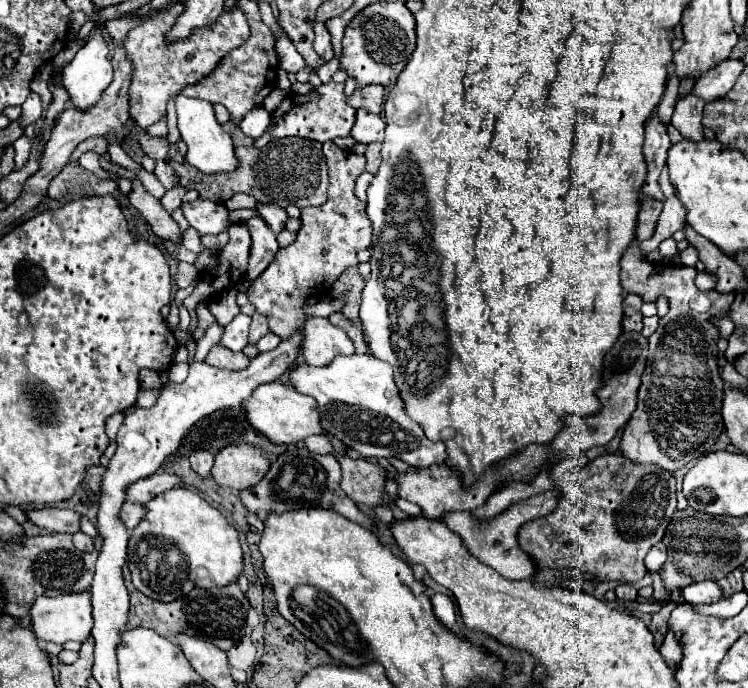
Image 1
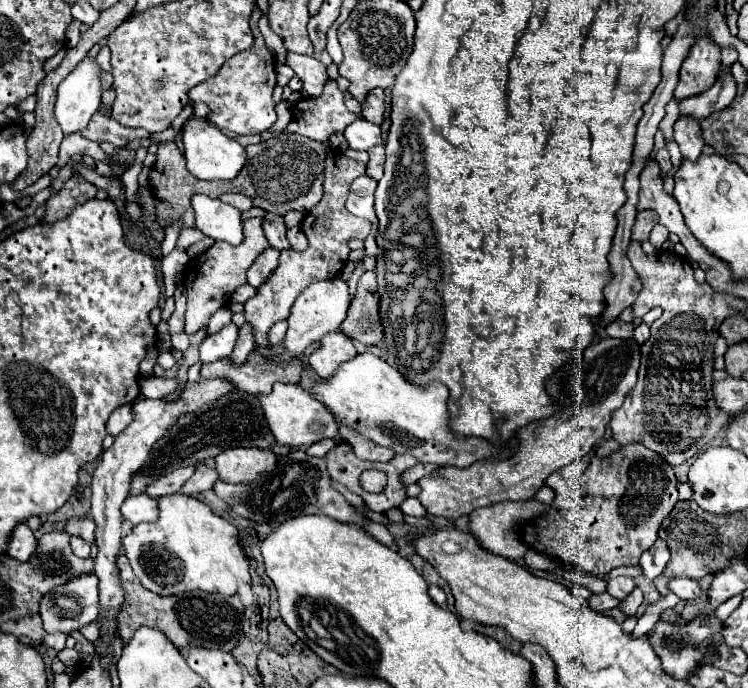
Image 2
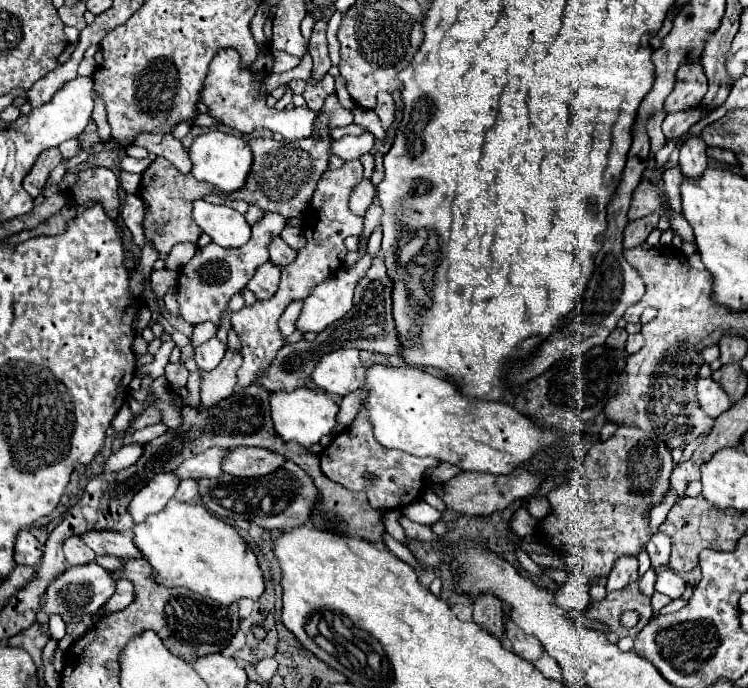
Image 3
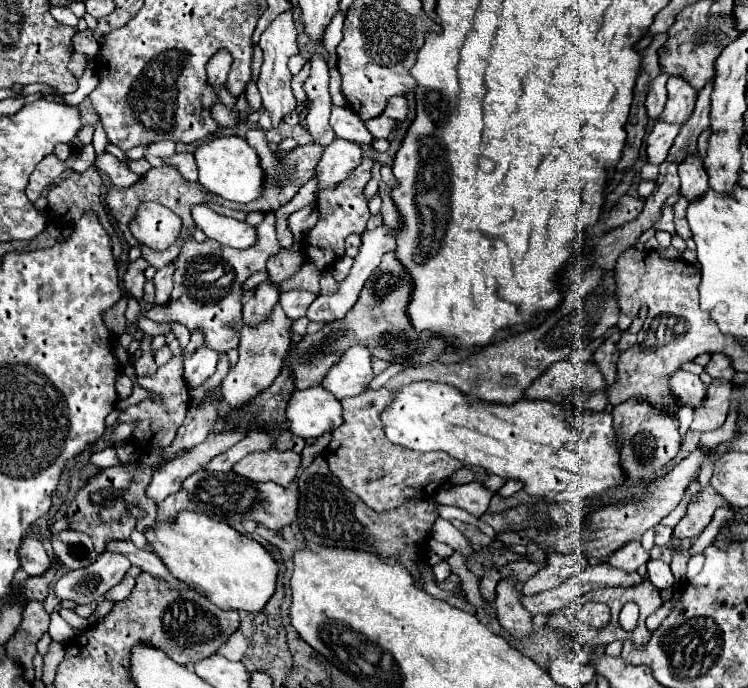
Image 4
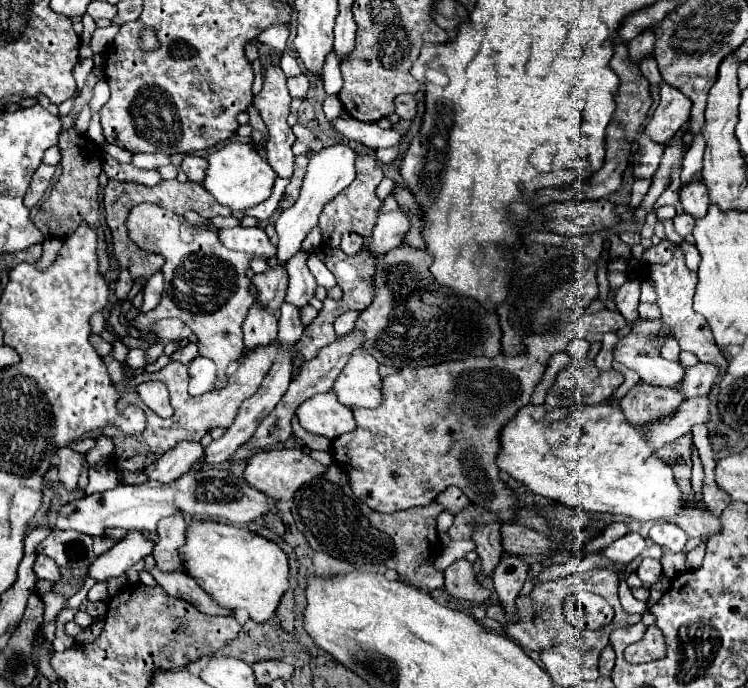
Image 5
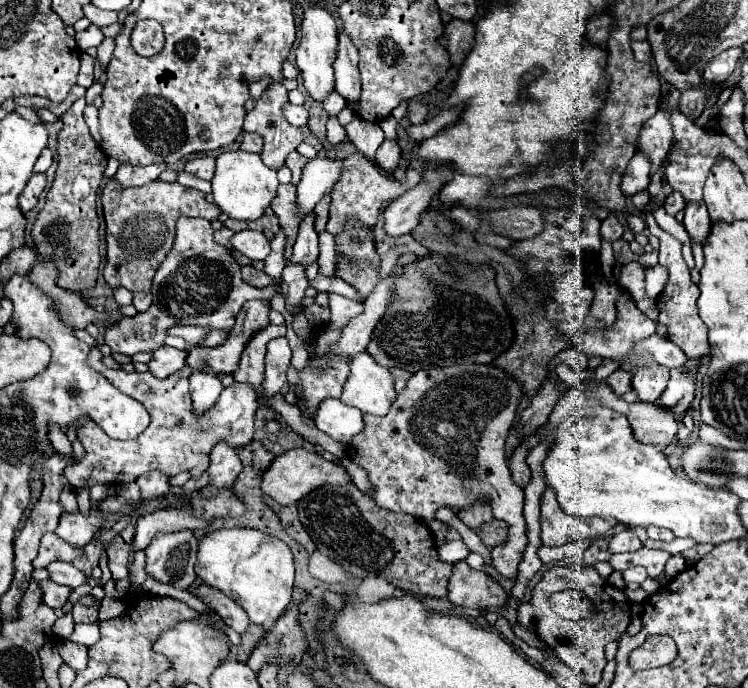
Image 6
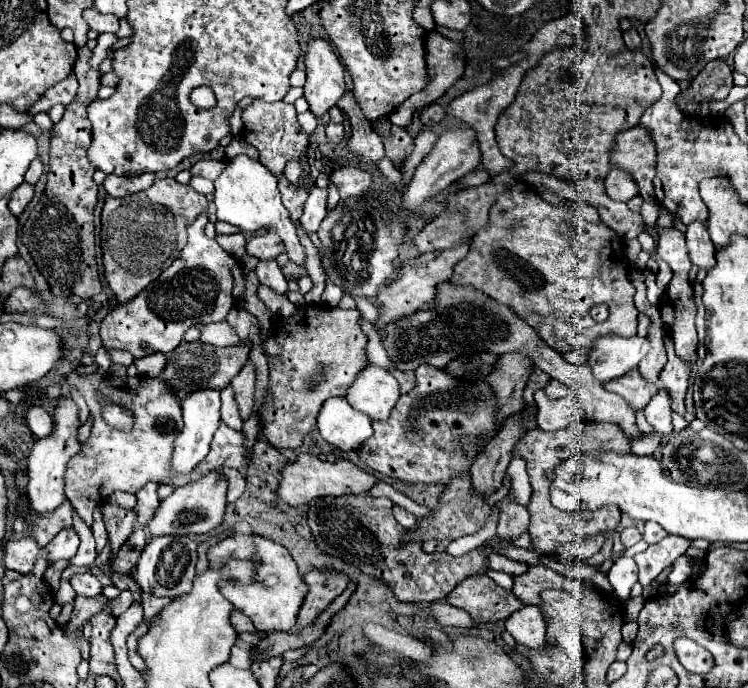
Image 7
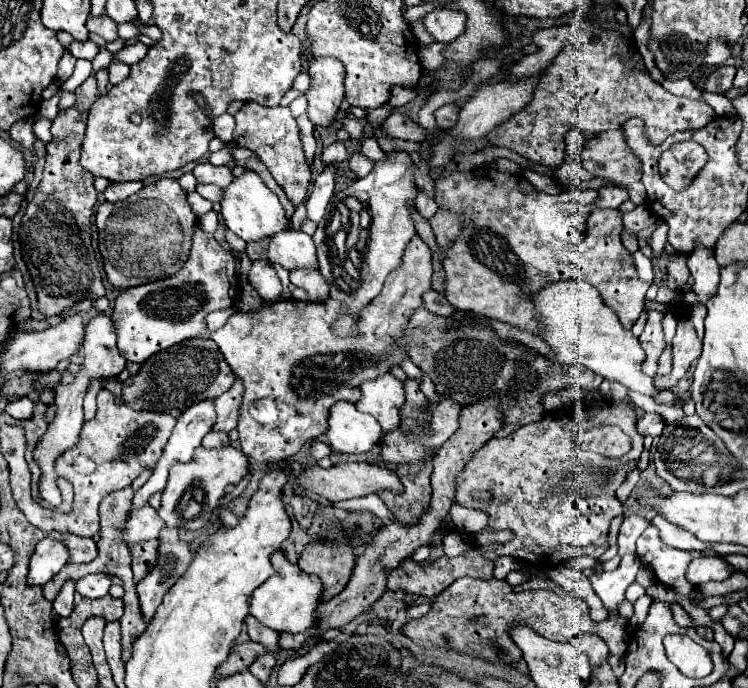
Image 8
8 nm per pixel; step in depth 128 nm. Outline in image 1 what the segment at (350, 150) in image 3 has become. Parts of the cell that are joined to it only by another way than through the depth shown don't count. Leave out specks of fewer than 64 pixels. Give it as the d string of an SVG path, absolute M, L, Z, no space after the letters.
M358 110L356 112L356 124L354 124L350 136L362 144L382 142L384 140L384 128L386 128L386 124L384 124L380 114Z

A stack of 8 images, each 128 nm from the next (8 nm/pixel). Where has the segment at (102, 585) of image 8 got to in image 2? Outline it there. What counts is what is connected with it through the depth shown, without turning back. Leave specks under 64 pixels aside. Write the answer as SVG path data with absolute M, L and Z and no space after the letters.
M20 522L10 538L8 538L8 548L6 548L6 554L10 554L12 558L16 560L28 560L30 554L36 550L36 538L34 538L34 532L24 524Z

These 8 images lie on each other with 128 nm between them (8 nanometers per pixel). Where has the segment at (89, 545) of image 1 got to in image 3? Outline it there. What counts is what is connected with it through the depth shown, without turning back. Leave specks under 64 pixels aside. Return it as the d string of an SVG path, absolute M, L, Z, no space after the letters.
M70 536L64 540L64 556L70 564L88 564L94 560L94 552L78 538L78 536Z

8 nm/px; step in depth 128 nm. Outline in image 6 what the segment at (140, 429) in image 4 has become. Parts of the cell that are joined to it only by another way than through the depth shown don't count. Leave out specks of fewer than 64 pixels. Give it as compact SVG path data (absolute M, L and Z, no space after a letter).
M92 348L88 356L88 364L102 372L120 392L132 396L140 404L146 406L152 422L134 440L126 442L112 442L108 434L96 426L92 420L88 420L84 426L78 428L78 440L82 442L86 456L80 462L70 464L64 474L66 480L74 486L88 486L94 484L132 482L140 474L146 474L150 470L160 470L168 476L176 476L182 470L190 470L192 478L198 478L208 468L208 454L212 446L218 440L226 440L230 446L246 446L252 442L254 436L254 416L258 410L256 402L256 390L252 384L234 382L230 388L224 388L220 394L220 400L216 408L212 408L202 420L190 412L189 377L192 369L188 366L168 378L156 378L150 372L124 372L124 370L112 370L102 362L100 348Z

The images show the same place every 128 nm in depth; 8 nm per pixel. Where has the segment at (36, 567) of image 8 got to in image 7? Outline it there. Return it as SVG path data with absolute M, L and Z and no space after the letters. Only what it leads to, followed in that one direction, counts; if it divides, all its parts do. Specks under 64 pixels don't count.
M64 528L46 546L48 552L50 552L50 562L56 562L56 560L72 560L76 556L76 552L78 552L78 546L80 546L80 538L74 532L74 528Z

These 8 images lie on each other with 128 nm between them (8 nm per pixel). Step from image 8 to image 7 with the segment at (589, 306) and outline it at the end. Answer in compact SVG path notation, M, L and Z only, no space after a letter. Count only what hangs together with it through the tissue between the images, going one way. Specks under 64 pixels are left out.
M606 336L594 342L594 352L586 356L594 376L600 382L608 382L636 368L638 362L650 352L650 340L644 336L620 338Z

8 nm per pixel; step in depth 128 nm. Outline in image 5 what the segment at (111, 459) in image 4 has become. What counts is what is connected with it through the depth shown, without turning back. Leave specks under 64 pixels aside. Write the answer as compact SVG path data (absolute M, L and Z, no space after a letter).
M60 448L58 456L60 456L60 466L58 466L60 482L66 486L66 490L74 490L78 476L86 468L86 454L80 454L72 448Z

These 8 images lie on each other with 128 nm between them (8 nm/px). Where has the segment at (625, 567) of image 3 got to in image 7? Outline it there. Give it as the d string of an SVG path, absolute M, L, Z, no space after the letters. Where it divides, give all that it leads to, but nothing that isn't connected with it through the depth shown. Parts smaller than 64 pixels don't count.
M628 526L628 528L624 528L624 530L622 530L622 534L620 534L620 540L622 540L624 548L630 548L630 546L634 546L636 542L640 542L640 540L642 540L642 536L640 536L638 528L634 528L634 526Z

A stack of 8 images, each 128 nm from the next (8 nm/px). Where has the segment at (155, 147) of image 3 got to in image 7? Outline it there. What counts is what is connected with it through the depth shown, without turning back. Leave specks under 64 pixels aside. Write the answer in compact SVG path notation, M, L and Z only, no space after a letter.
M200 160L200 162L192 164L192 168L190 168L192 176L202 176L208 180L216 180L222 170L224 170L224 164L218 160Z

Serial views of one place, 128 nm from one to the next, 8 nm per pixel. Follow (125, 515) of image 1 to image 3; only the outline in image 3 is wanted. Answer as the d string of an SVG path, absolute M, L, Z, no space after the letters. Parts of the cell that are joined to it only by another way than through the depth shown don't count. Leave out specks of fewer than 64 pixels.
M174 472L154 476L150 484L146 484L140 492L136 492L132 502L128 504L128 512L133 521L138 524L146 520L146 516L158 514L166 506L166 502L174 496L178 484L180 480L174 476Z

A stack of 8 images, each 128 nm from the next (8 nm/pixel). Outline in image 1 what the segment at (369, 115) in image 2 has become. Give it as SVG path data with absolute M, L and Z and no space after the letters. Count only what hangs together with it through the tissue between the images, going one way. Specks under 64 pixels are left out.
M368 84L366 88L358 88L354 90L354 94L348 98L348 104L352 108L366 108L370 112L380 114L382 112L382 104L384 104L384 86L376 86L376 84Z

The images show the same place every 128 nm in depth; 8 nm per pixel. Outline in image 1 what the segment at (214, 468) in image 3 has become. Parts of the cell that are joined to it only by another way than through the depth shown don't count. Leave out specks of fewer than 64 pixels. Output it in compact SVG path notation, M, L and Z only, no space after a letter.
M166 472L150 474L150 476L130 484L130 488L126 490L126 502L130 502L130 504L146 504L154 496L158 496L164 490L170 490L170 488L174 488L178 484L180 484L180 478L174 476L174 474L166 474Z

